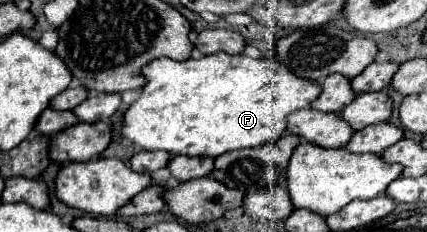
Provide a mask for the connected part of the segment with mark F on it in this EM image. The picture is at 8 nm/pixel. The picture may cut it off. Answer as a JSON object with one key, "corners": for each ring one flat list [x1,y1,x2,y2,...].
{"corners":[[211,54,199,60,169,60,157,58,143,66,143,76,149,80,143,94,125,112,123,136,129,138,137,150,165,150,173,156,221,156,239,148,253,148,265,142,277,142,285,128,287,116,295,110,309,108,321,94,321,86,307,78,299,78,277,58,249,58,245,54]]}

